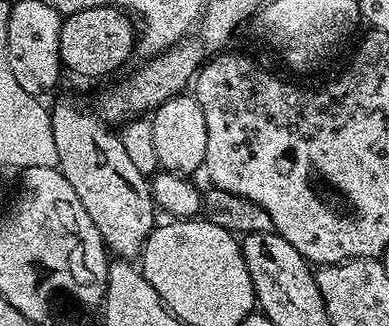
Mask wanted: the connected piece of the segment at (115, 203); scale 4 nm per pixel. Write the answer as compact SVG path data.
M61 99L52 105L49 115L51 131L54 133L55 146L58 149L57 167L63 173L63 177L67 177L71 189L75 189L75 197L83 201L87 217L95 221L95 229L99 229L99 237L105 242L106 252L118 259L136 260L145 248L147 237L155 226L153 220L155 204L150 180L143 173L139 173L139 169L135 169L135 164L128 159L127 152L123 150L120 134L110 124L98 118L94 112L93 116L91 112L77 107L73 99Z

